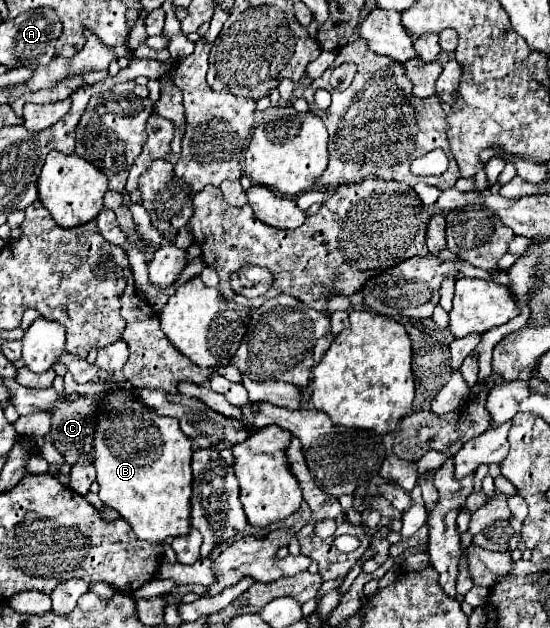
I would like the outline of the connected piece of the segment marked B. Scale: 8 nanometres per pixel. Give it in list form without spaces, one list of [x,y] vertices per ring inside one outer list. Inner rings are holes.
[[[112,390],[104,392],[104,400],[100,402],[100,408],[102,408],[102,418],[98,420],[96,424],[96,434],[94,434],[94,466],[96,466],[96,472],[98,472],[98,478],[96,482],[100,484],[100,500],[104,502],[104,506],[110,506],[114,510],[118,510],[118,514],[132,526],[134,534],[140,538],[140,540],[148,540],[148,542],[154,542],[154,544],[164,544],[168,542],[170,538],[178,538],[178,536],[186,536],[188,530],[190,530],[190,496],[192,496],[192,468],[190,468],[190,462],[192,462],[192,444],[190,440],[182,434],[180,430],[180,424],[174,420],[174,418],[166,418],[166,416],[158,416],[156,412],[144,408],[140,402],[134,402],[134,398],[126,392],[126,390]]]

